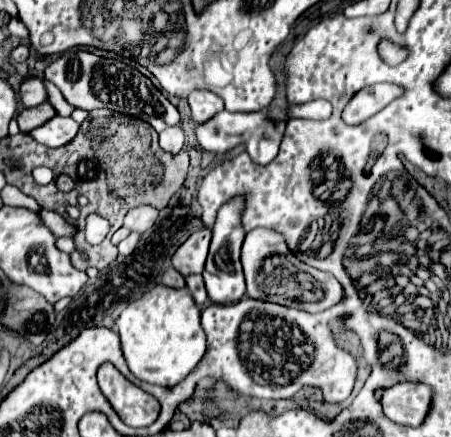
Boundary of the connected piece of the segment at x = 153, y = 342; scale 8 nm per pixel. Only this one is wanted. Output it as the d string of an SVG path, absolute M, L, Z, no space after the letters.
M155 285L143 297L129 303L115 325L129 369L137 379L153 385L173 387L181 383L195 369L205 353L201 311L187 289Z

